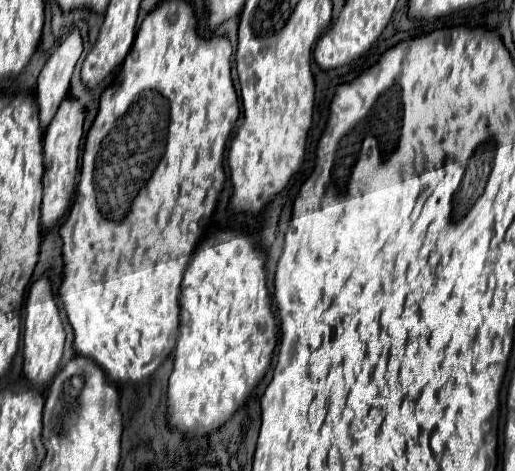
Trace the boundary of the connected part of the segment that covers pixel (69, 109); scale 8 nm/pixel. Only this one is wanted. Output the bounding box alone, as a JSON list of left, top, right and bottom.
[41,97,85,229]

